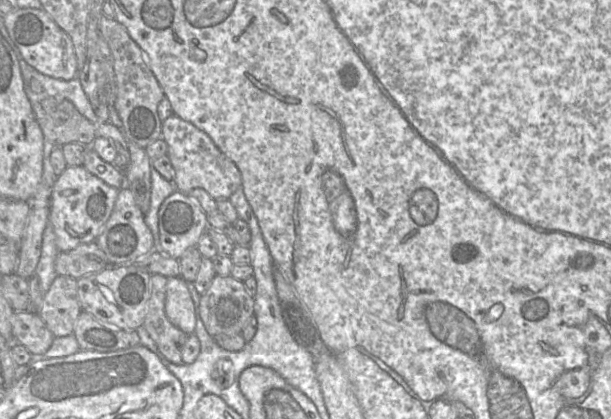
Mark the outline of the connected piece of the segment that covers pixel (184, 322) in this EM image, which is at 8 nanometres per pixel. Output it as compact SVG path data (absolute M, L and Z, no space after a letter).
M180 276L166 280L165 313L168 320L181 331L194 334L197 312L189 284Z

